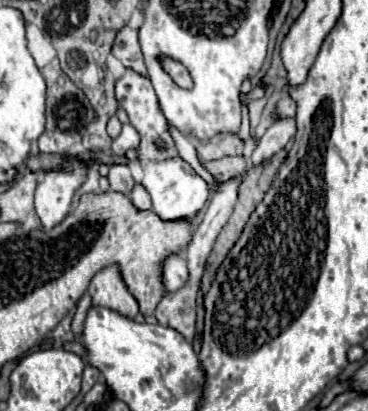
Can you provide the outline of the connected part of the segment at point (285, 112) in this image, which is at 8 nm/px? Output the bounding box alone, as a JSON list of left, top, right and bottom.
[276,96,296,118]

